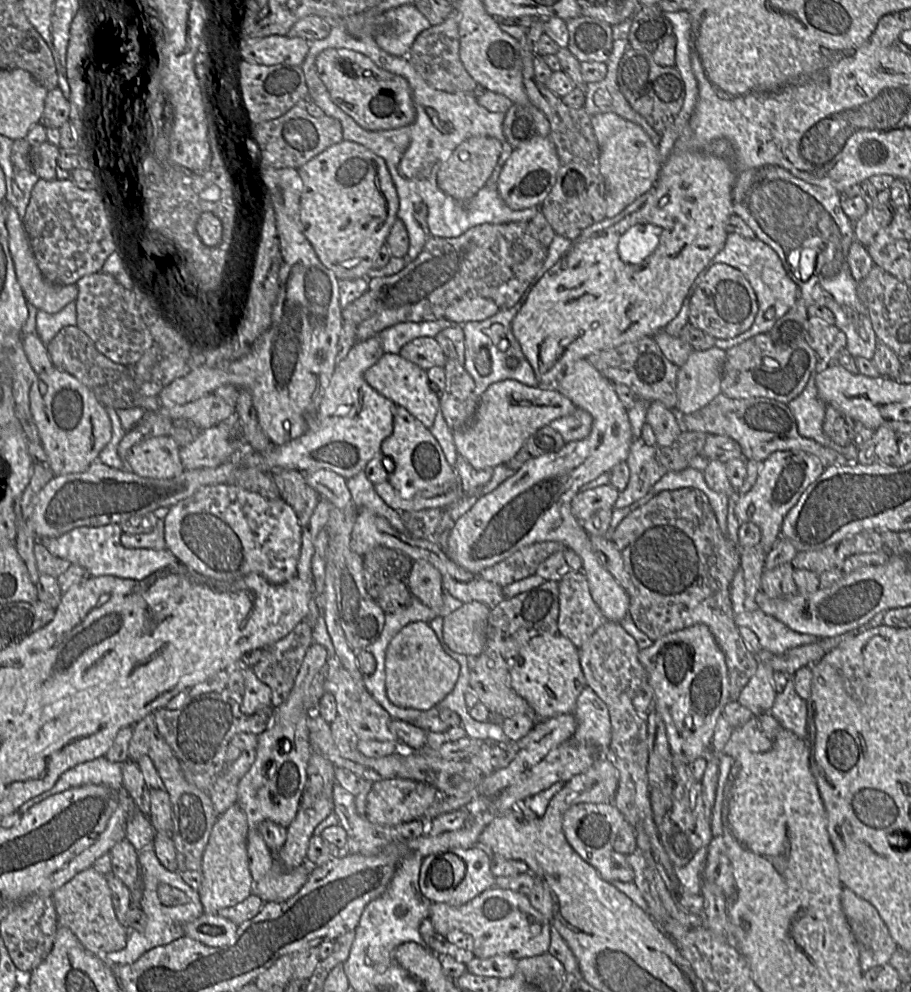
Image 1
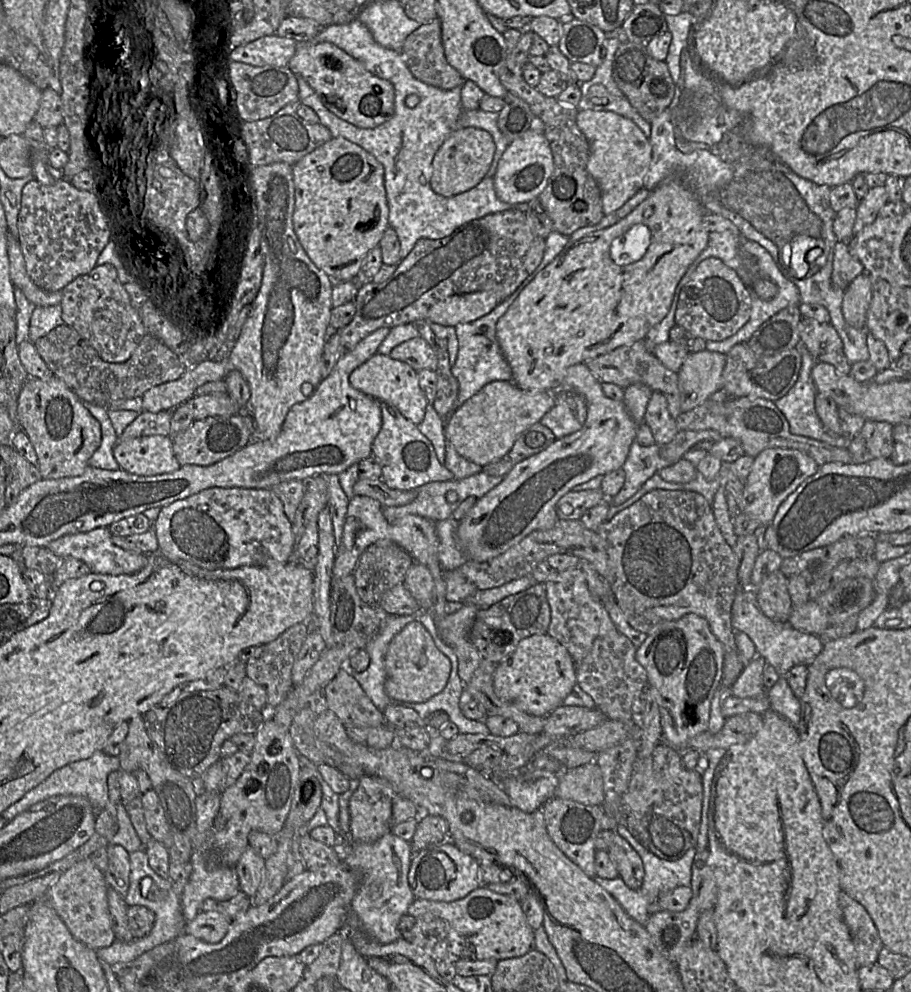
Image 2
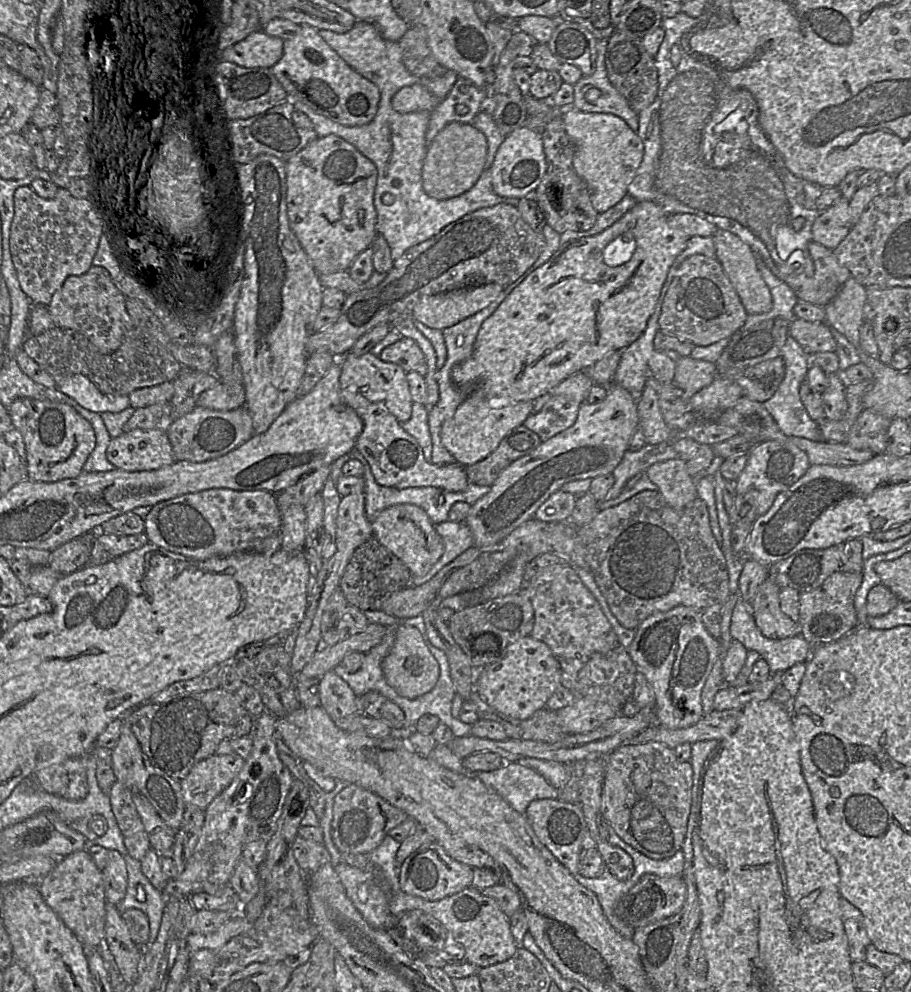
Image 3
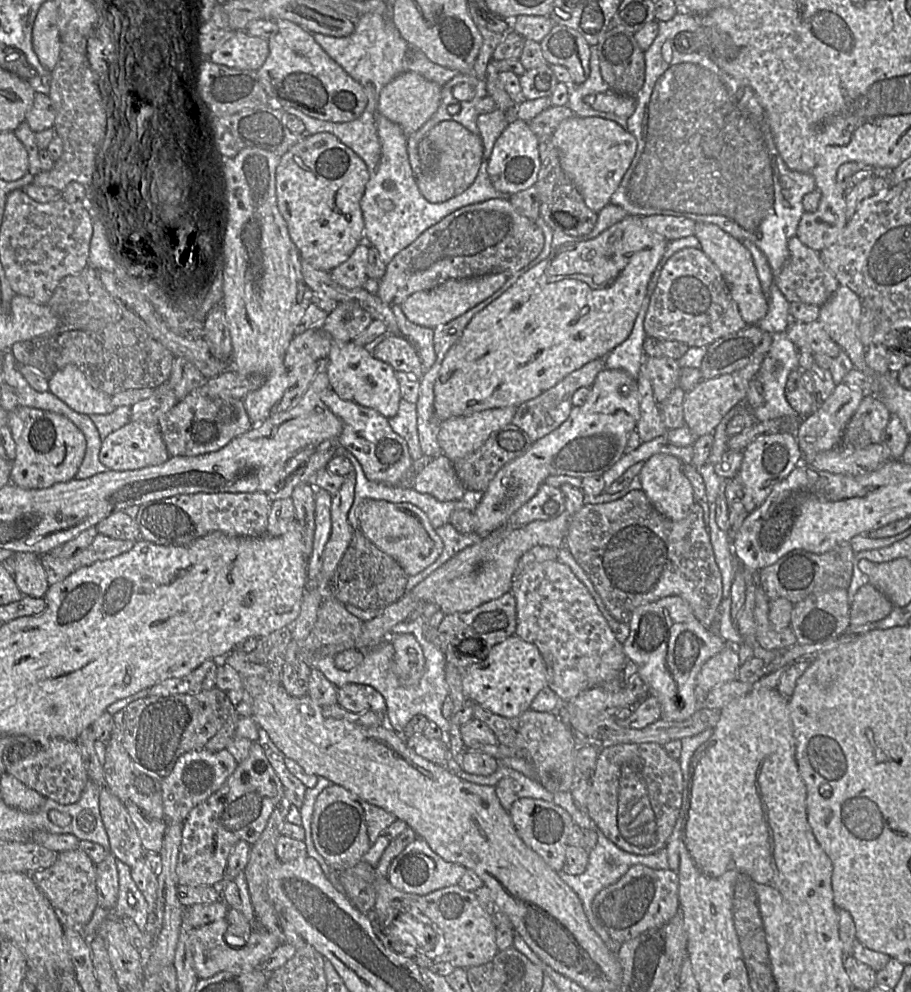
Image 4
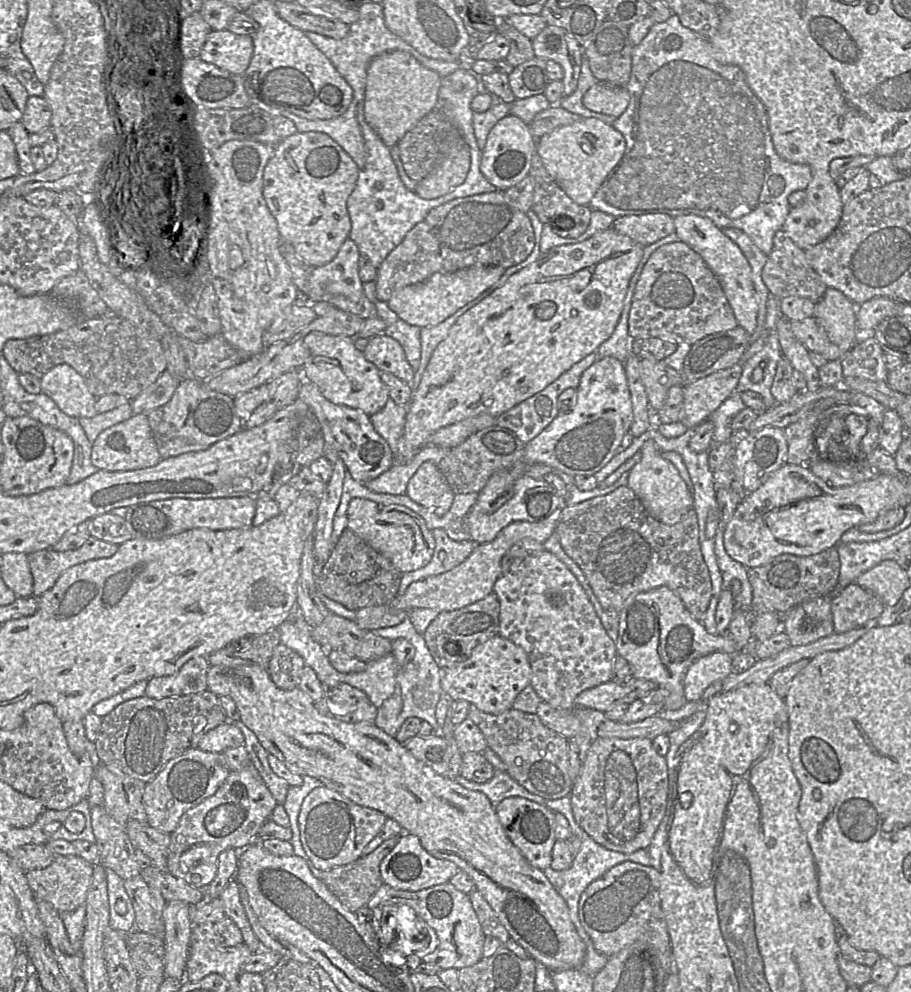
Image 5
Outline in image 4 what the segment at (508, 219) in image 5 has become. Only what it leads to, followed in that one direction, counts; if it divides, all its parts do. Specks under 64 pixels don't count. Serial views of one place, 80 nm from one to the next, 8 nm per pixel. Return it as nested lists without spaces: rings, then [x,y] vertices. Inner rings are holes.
[[[494,198],[494,199],[490,199],[484,202],[480,202],[480,203],[476,203],[476,204],[471,204],[465,207],[462,207],[456,211],[454,211],[453,213],[449,214],[448,216],[444,217],[441,221],[439,221],[438,223],[436,223],[435,225],[431,226],[430,228],[428,228],[427,230],[425,230],[413,243],[411,243],[409,246],[407,246],[406,248],[404,248],[403,250],[401,250],[398,254],[396,254],[393,259],[387,264],[386,267],[386,271],[384,276],[379,280],[379,284],[378,284],[378,290],[376,294],[371,294],[371,295],[377,295],[382,302],[388,304],[388,305],[400,305],[402,304],[411,294],[415,293],[415,292],[420,292],[420,291],[425,291],[425,290],[430,290],[442,283],[444,283],[447,280],[451,280],[451,279],[464,279],[464,278],[472,278],[472,277],[479,277],[479,276],[484,276],[487,274],[495,274],[495,273],[502,273],[505,274],[506,277],[508,278],[509,276],[515,274],[516,272],[518,272],[519,270],[521,270],[522,268],[524,268],[525,266],[527,266],[531,261],[533,261],[538,255],[539,253],[542,251],[544,247],[544,237],[542,234],[541,229],[530,219],[528,219],[525,216],[522,216],[521,214],[519,214],[514,206],[511,204],[511,202],[506,199],[506,198]]]

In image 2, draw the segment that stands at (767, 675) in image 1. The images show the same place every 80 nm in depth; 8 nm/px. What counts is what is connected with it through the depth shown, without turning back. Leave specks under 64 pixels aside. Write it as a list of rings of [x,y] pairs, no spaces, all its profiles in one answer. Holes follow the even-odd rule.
[[[759,656],[748,662],[729,688],[730,694],[738,698],[754,698],[767,694],[762,681],[765,664],[765,660]]]

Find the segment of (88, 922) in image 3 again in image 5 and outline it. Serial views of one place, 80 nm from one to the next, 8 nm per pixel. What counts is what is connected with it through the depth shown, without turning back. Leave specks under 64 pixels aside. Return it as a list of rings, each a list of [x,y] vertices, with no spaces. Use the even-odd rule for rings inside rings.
[[[55,855],[53,862],[42,869],[26,871],[28,884],[35,896],[49,903],[57,911],[73,911],[85,905],[93,880],[94,864],[76,855]]]

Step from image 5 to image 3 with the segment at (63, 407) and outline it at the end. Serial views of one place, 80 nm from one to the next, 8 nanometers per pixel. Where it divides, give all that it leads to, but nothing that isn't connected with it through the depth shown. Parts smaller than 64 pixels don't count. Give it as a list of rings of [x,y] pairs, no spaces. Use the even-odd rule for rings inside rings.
[[[82,374],[69,377],[57,386],[57,389],[74,399],[80,406],[95,413],[119,413],[130,407],[128,395],[104,394]]]

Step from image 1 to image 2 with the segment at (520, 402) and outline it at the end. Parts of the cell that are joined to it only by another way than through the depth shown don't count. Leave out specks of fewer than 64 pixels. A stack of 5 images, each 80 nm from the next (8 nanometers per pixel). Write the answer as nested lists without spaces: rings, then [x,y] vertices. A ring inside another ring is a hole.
[[[494,381],[457,407],[447,418],[445,437],[459,455],[483,467],[506,455],[518,435],[539,423],[554,404],[553,392],[525,391],[512,381]]]

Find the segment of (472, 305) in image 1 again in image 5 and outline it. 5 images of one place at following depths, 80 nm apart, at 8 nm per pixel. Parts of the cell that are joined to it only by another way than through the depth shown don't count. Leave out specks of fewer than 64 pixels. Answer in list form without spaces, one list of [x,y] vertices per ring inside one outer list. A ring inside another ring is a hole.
[[[474,266],[450,273],[435,273],[422,283],[399,289],[387,301],[387,305],[410,325],[420,328],[434,326],[477,299],[501,278],[504,271],[500,266]]]

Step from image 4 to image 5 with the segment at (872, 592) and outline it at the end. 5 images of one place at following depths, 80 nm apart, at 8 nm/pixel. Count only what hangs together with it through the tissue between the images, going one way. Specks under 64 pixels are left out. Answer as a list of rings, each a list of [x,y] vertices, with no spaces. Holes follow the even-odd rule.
[[[851,583],[845,588],[836,588],[831,597],[833,626],[836,634],[845,633],[870,620],[876,620],[885,609],[885,605],[876,595],[856,583]]]

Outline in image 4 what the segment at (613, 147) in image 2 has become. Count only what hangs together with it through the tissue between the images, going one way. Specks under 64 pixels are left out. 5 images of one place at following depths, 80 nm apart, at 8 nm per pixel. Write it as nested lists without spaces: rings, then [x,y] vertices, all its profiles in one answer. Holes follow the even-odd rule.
[[[577,115],[562,121],[552,134],[563,171],[582,195],[587,207],[598,214],[600,210],[610,204],[611,196],[630,168],[637,153],[637,139],[627,129],[614,121],[600,117],[579,117]]]

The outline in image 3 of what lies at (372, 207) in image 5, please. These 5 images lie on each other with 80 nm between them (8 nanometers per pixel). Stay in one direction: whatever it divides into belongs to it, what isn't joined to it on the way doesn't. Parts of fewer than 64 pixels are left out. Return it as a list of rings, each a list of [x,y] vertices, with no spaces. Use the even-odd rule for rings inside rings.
[[[386,84],[386,87],[382,91],[381,113],[378,119],[362,126],[346,126],[317,114],[301,102],[293,103],[294,110],[303,112],[311,120],[312,129],[319,137],[331,134],[339,136],[375,164],[378,173],[374,192],[374,206],[377,213],[376,230],[377,235],[382,235],[387,241],[394,261],[412,246],[430,239],[447,225],[478,209],[492,207],[502,202],[516,207],[518,199],[502,198],[492,188],[489,168],[498,148],[505,139],[505,135],[496,125],[493,115],[479,112],[470,124],[485,135],[488,144],[486,166],[477,182],[457,197],[436,200],[426,194],[422,184],[422,169],[428,147],[426,133],[431,112],[417,111],[392,115],[390,104],[393,91],[390,85]],[[387,193],[394,196],[392,205],[385,205],[381,201],[381,198]]]

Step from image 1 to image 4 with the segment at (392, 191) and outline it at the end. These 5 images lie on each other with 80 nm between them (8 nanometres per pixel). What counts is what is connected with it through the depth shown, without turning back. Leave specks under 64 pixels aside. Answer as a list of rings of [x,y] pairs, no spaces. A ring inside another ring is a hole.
[[[331,133],[304,135],[280,157],[275,173],[277,207],[301,261],[330,272],[364,242],[360,201],[368,180],[365,162]]]

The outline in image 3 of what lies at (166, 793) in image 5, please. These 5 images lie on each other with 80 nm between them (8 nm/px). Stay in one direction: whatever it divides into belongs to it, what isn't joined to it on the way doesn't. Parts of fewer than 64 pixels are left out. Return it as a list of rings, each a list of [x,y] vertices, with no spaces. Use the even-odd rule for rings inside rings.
[[[233,751],[226,755],[211,755],[194,765],[189,774],[180,780],[186,806],[185,811],[189,808],[205,810],[205,808],[231,784],[233,779],[241,771],[244,763],[245,760]]]

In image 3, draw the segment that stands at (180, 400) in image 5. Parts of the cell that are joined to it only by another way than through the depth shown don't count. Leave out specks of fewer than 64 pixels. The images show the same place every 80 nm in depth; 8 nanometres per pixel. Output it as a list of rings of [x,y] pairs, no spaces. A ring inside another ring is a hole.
[[[243,406],[228,411],[194,407],[192,411],[174,420],[166,431],[176,460],[205,462],[234,450],[253,434],[252,418]]]

